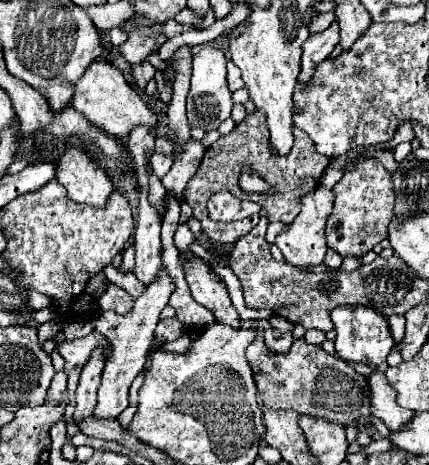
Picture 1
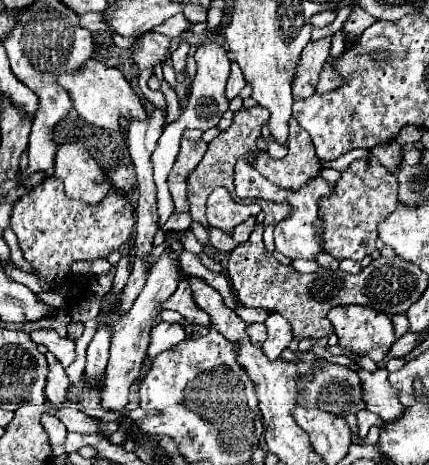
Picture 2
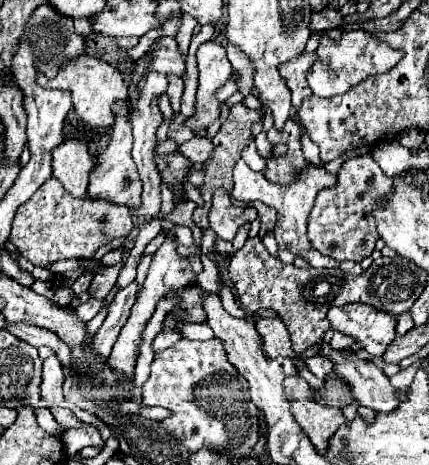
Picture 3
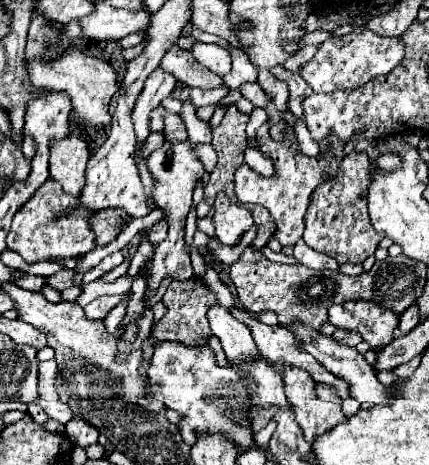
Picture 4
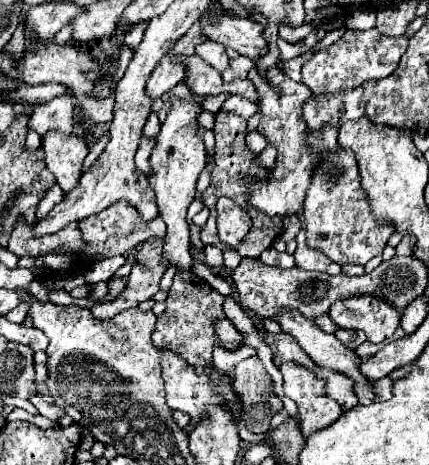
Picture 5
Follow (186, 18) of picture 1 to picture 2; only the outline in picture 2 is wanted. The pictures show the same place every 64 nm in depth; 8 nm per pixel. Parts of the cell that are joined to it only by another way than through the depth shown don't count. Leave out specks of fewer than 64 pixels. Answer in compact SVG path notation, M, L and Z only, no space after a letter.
M176 14L176 16L168 18L160 28L154 28L152 32L160 32L160 34L168 36L168 38L176 38L176 36L180 36L186 28L188 28L188 20L184 18L184 14Z

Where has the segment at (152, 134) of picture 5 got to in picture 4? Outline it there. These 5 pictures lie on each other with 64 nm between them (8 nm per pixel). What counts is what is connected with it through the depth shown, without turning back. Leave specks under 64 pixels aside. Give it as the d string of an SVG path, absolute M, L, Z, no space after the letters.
M160 105L150 114L150 131L162 132L164 130L164 118L165 108Z

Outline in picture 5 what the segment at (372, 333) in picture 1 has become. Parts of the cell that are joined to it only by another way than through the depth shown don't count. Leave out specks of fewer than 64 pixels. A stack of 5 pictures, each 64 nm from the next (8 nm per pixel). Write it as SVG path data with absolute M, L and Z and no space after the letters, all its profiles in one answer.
M352 296L332 304L328 316L338 328L362 330L368 342L380 344L400 326L400 312L376 296Z

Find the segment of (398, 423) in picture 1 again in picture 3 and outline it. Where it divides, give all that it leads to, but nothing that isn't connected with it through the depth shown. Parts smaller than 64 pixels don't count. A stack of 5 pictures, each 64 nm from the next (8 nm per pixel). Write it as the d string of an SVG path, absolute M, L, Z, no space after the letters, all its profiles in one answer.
M320 342L320 344L318 344L318 354L320 354L322 358L330 360L334 372L336 372L344 382L348 382L348 384L352 386L352 396L358 400L360 406L368 406L368 408L372 408L374 412L392 412L392 410L400 404L400 400L398 400L398 396L396 396L396 390L392 388L388 376L386 376L380 368L376 368L374 364L370 364L370 362L366 362L366 360L360 360L352 350L348 350L348 348L346 348L346 350L334 350L328 342Z

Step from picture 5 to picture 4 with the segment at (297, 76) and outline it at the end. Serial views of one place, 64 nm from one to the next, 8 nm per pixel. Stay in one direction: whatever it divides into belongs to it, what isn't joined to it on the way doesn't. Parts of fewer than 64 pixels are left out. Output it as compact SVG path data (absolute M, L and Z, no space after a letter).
M308 45L301 49L298 53L296 53L294 56L290 57L288 60L285 61L283 66L291 71L295 72L298 70L301 66L303 66L306 62L310 61L316 54L318 50L317 46L314 45Z

